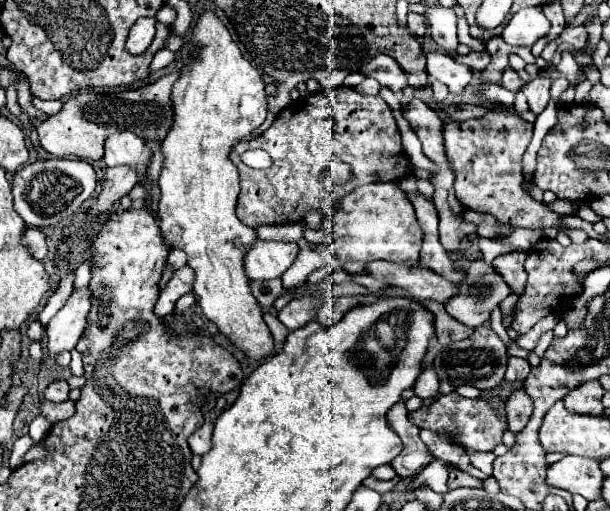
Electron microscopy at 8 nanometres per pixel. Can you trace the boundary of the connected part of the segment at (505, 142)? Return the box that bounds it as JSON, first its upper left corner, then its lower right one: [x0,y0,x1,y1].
[442,108,564,228]

